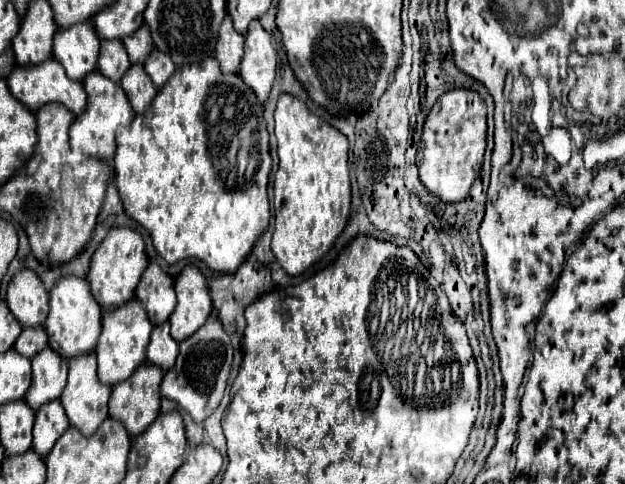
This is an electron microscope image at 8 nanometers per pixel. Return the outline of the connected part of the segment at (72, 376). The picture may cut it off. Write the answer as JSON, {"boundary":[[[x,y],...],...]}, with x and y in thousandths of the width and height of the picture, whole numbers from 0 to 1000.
{"boundary":[[[131,731],[122,736],[115,744],[109,744],[112,756],[112,773],[109,773],[109,793],[96,818],[96,831],[112,864],[112,876],[125,888],[131,888],[131,897],[144,901],[150,897],[150,888],[157,888],[157,880],[173,864],[173,822],[176,822],[176,798],[166,798],[163,789],[157,789],[154,777],[154,731]]]}

